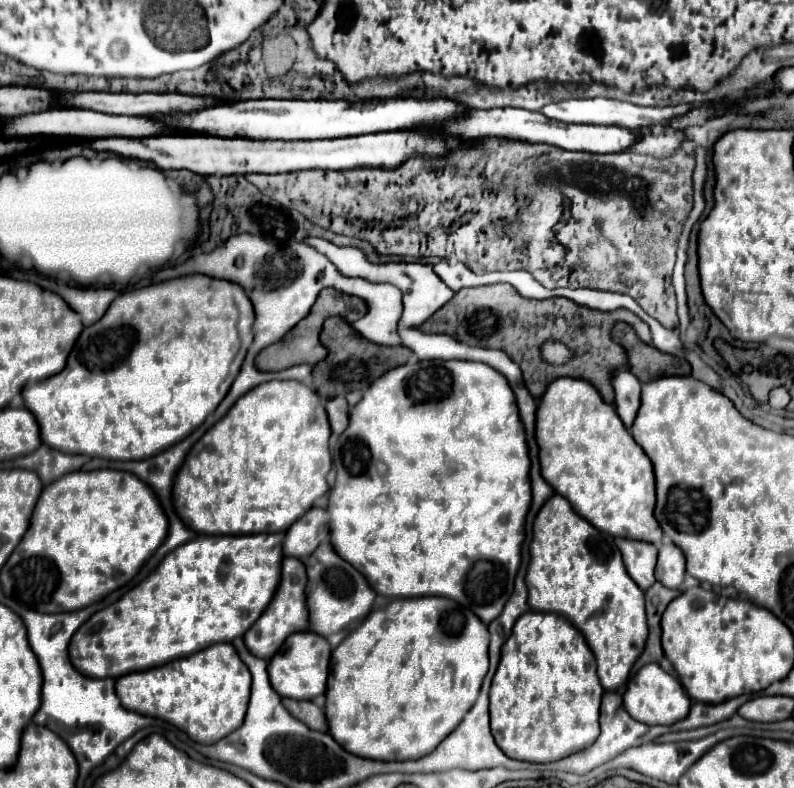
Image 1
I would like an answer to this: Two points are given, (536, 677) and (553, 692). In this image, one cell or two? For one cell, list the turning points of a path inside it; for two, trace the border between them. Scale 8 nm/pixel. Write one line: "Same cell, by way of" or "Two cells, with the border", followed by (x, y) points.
Same cell, by way of (542, 684)

